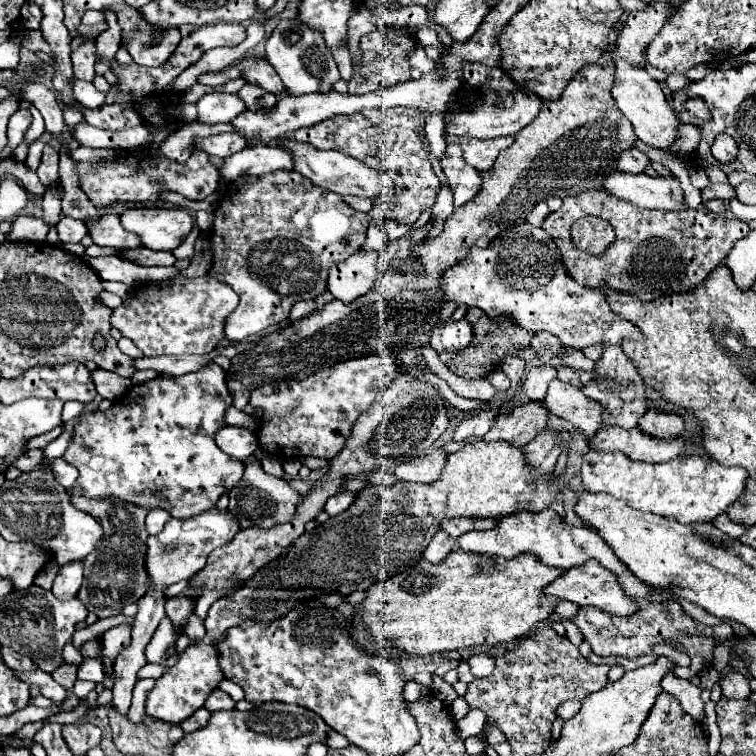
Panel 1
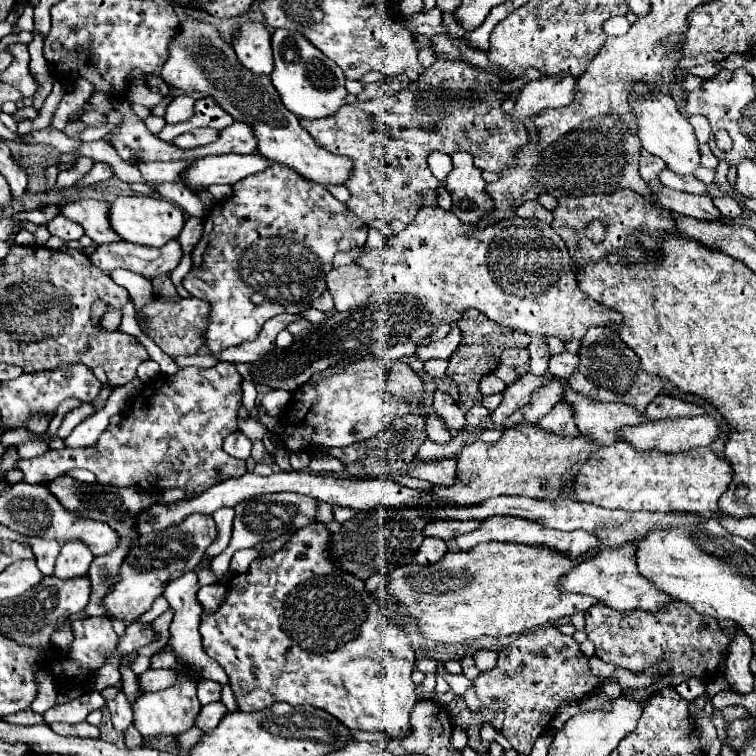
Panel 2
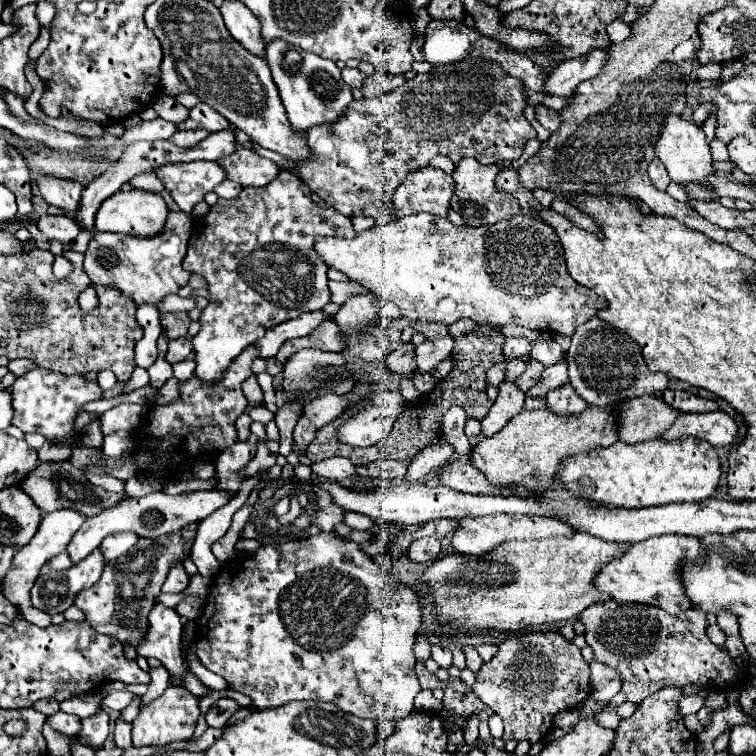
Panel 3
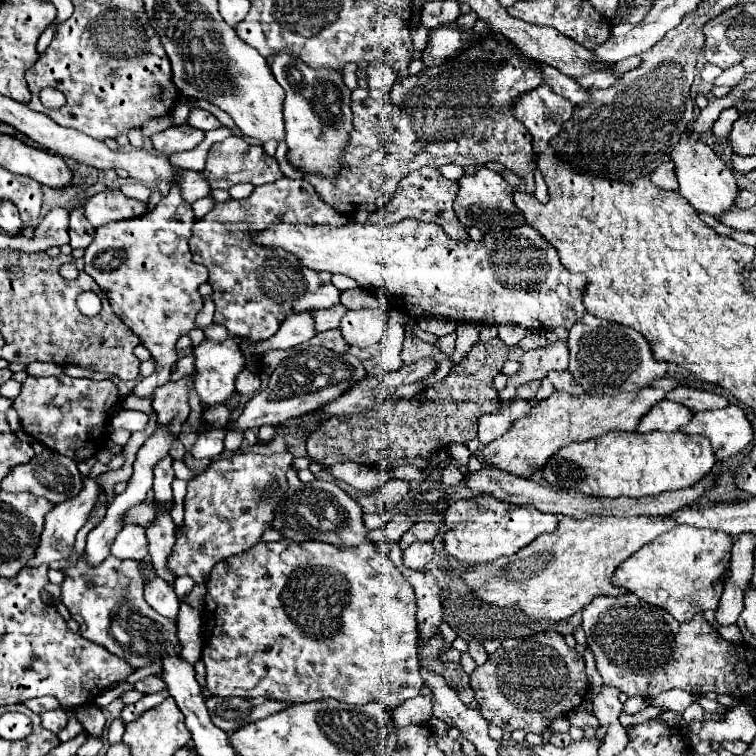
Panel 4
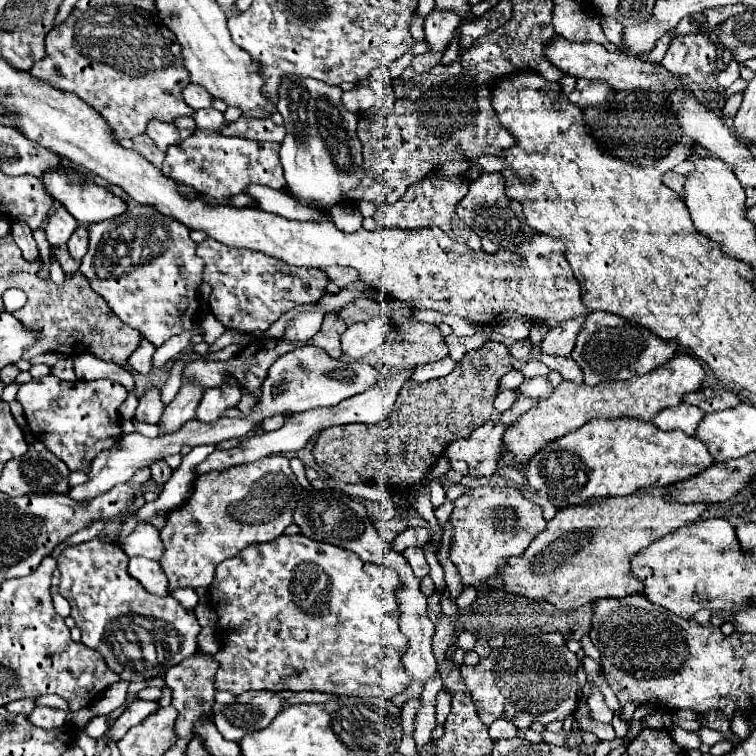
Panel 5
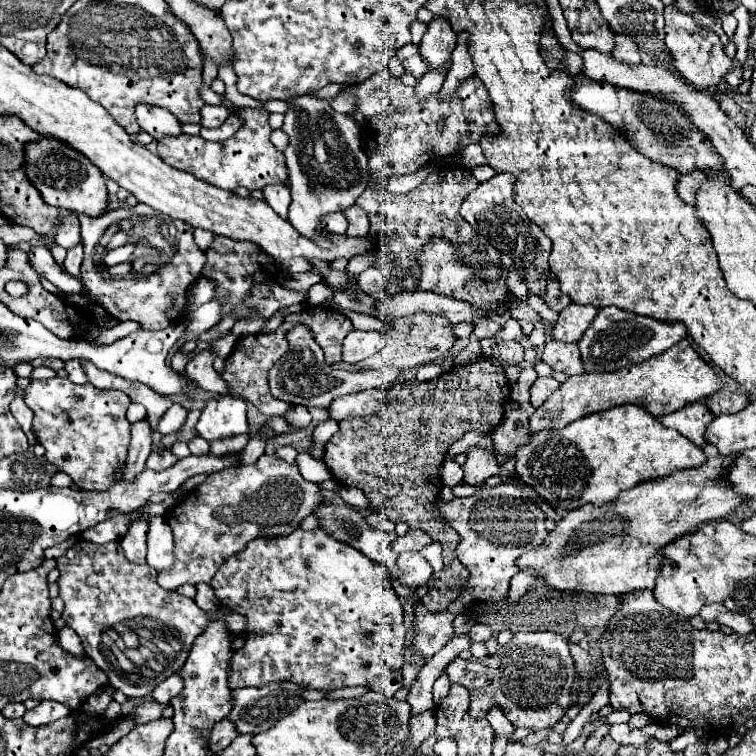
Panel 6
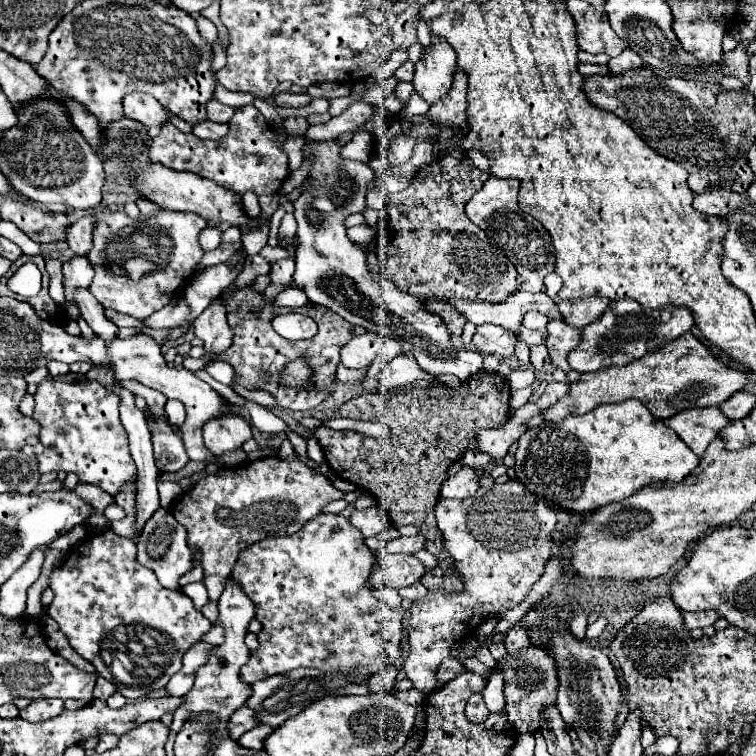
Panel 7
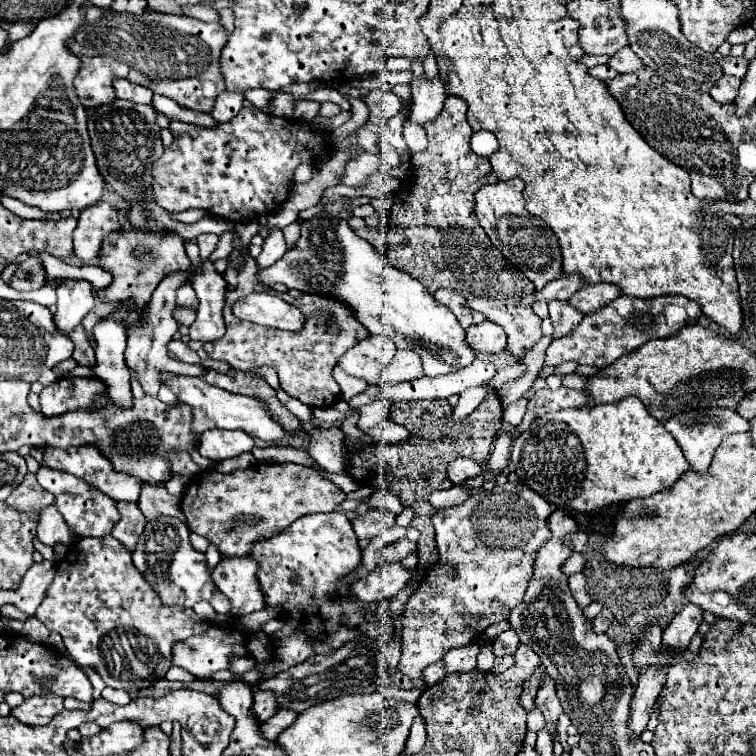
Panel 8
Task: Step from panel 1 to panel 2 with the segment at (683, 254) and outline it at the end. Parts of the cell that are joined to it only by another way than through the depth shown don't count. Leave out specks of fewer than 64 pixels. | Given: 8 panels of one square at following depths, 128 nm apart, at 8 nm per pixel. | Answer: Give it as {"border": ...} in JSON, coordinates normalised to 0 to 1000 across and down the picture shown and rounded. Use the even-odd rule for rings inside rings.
{"border":[[[820,249],[810,257],[791,257],[791,259],[770,259],[770,262],[738,262],[738,272],[733,275],[733,291],[730,291],[733,304],[738,304],[741,315],[746,315],[754,339],[762,349],[775,349],[775,347],[786,347],[799,341],[807,333],[817,333],[825,336],[831,341],[831,347],[847,347],[849,341],[849,331],[847,323],[836,315],[836,304],[852,304],[860,307],[862,312],[876,312],[878,307],[886,310],[897,310],[889,288],[884,286],[884,280],[873,272],[865,272],[857,262],[841,257],[839,251],[831,249]],[[794,291],[802,299],[802,315],[796,320],[783,320],[775,312],[775,302],[780,294]]]}

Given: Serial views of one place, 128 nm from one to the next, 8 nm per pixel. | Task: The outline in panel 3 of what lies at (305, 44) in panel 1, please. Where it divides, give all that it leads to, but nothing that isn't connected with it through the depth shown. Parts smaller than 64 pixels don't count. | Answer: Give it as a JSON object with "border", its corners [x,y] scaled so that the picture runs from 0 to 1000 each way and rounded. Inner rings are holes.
{"border":[[[376,53],[357,56],[352,61],[349,77],[360,93],[360,103],[370,119],[370,130],[389,175],[402,177],[413,167],[444,161],[455,151],[460,138],[468,132],[463,114],[452,106],[450,90],[439,79],[407,71],[402,66],[392,66],[392,61]]]}

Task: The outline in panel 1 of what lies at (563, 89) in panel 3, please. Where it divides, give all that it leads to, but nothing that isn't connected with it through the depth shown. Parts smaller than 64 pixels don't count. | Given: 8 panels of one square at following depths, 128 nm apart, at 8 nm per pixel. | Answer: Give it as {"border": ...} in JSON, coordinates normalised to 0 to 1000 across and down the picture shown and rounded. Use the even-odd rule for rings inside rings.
{"border":[[[685,119],[680,127],[677,143],[635,140],[635,143],[627,143],[622,148],[608,148],[595,159],[590,175],[603,177],[603,180],[624,180],[624,183],[656,183],[656,180],[669,180],[669,177],[680,180],[685,172],[690,172],[698,161],[704,161],[709,156],[709,151],[714,148],[720,135],[722,132],[714,124],[706,124],[701,119]]]}

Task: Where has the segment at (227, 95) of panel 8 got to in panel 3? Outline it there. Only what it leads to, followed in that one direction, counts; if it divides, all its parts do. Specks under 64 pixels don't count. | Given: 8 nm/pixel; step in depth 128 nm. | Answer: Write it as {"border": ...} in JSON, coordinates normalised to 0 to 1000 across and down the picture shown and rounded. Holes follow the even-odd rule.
{"border":[[[265,135],[265,138],[259,138],[259,140],[251,146],[249,159],[243,159],[235,169],[238,169],[238,172],[270,169],[270,172],[275,172],[275,175],[291,175],[291,172],[299,172],[302,167],[304,167],[304,161],[302,161],[294,151],[286,151],[275,138]]]}

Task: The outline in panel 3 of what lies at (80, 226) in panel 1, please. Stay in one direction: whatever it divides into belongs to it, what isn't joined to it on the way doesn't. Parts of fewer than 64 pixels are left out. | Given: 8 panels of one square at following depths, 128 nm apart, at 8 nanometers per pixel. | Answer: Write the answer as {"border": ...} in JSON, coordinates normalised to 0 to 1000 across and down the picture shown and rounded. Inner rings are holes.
{"border":[[[61,283],[48,291],[48,299],[63,317],[77,317],[82,323],[93,323],[106,307],[106,302],[98,296],[98,291],[93,286]]]}

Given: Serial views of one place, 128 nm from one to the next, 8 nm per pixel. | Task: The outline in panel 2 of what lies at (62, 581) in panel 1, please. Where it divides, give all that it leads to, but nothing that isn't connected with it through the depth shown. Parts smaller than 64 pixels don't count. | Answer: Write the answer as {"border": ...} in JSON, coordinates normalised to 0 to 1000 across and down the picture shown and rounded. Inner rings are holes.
{"border":[[[95,712],[82,722],[82,730],[74,741],[74,754],[71,759],[77,765],[101,765],[111,762],[116,757],[119,743],[124,741],[124,733],[119,730],[116,722],[111,722],[108,714]]]}

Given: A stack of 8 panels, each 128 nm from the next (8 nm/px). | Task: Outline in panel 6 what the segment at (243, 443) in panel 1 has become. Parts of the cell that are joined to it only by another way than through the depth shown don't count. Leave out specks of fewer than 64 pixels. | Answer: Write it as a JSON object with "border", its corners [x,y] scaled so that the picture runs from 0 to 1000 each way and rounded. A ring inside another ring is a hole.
{"border":[[[347,601],[331,616],[315,616],[315,619],[283,624],[272,632],[270,640],[265,640],[257,651],[243,656],[230,672],[222,675],[220,685],[222,685],[222,693],[228,696],[230,714],[233,714],[233,749],[228,749],[228,754],[209,757],[209,770],[220,780],[233,780],[241,772],[254,772],[254,765],[278,770],[283,759],[291,754],[291,749],[307,733],[320,730],[328,717],[344,709],[368,712],[368,709],[386,706],[392,698],[397,698],[399,688],[407,680],[413,680],[413,675],[423,667],[426,667],[426,646],[415,638],[402,635],[392,614],[381,614],[365,606],[362,601]]]}

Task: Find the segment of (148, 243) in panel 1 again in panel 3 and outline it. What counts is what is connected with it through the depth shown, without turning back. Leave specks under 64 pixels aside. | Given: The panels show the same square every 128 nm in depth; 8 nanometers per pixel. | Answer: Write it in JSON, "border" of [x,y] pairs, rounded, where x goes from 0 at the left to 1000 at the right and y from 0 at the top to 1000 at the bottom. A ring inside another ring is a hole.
{"border":[[[167,251],[153,254],[146,262],[135,267],[135,272],[127,280],[127,304],[135,307],[159,307],[159,310],[185,310],[185,312],[201,312],[209,310],[217,299],[217,288],[222,283],[222,272],[212,257],[193,254],[193,251]]]}

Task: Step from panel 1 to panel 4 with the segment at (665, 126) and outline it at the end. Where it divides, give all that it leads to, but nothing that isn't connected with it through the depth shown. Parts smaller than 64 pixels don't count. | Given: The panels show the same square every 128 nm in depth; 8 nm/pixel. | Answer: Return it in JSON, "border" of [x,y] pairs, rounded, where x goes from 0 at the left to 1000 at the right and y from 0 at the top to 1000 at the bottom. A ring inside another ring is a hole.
{"border":[[[907,177],[892,193],[886,206],[889,206],[889,214],[894,217],[894,233],[897,233],[897,243],[899,243],[897,254],[923,280],[931,280],[952,294],[955,283],[963,280],[974,270],[974,259],[979,254],[968,222],[963,222],[958,217],[958,212],[952,212],[952,206],[942,196],[937,196],[931,188],[915,188],[907,183]]]}

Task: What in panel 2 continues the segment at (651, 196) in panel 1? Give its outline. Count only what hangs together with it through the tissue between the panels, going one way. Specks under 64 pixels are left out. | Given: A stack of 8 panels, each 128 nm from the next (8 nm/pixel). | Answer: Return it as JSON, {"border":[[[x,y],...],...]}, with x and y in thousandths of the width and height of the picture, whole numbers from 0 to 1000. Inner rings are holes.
{"border":[[[881,246],[870,249],[865,254],[868,259],[868,270],[881,275],[881,278],[892,278],[897,283],[905,286],[915,286],[923,291],[958,291],[955,283],[950,280],[950,275],[942,270],[939,259],[923,259],[923,257],[910,257],[910,254],[897,254],[897,251],[886,251]]]}

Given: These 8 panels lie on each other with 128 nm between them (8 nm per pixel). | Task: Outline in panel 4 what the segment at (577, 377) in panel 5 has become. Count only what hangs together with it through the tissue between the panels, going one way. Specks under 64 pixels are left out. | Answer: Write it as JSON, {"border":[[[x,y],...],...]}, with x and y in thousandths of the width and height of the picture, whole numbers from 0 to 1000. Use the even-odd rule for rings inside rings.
{"border":[[[730,489],[730,492],[725,495],[725,500],[728,500],[728,505],[733,508],[735,516],[746,516],[746,519],[759,521],[759,524],[772,521],[770,511],[762,505],[762,500],[759,500],[751,489],[746,489],[746,492],[735,492],[735,489]]]}

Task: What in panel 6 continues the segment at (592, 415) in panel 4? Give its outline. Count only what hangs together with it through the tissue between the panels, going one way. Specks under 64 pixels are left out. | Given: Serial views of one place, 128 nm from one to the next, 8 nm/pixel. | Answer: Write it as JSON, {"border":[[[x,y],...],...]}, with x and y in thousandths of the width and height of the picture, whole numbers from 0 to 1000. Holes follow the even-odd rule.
{"border":[[[905,447],[878,468],[862,471],[847,481],[828,484],[815,492],[778,492],[754,497],[741,513],[701,550],[701,571],[709,574],[720,566],[746,566],[749,561],[820,534],[847,534],[862,550],[873,553],[905,540],[913,532],[931,532],[947,521],[955,511],[955,500],[934,481],[915,455]]]}

